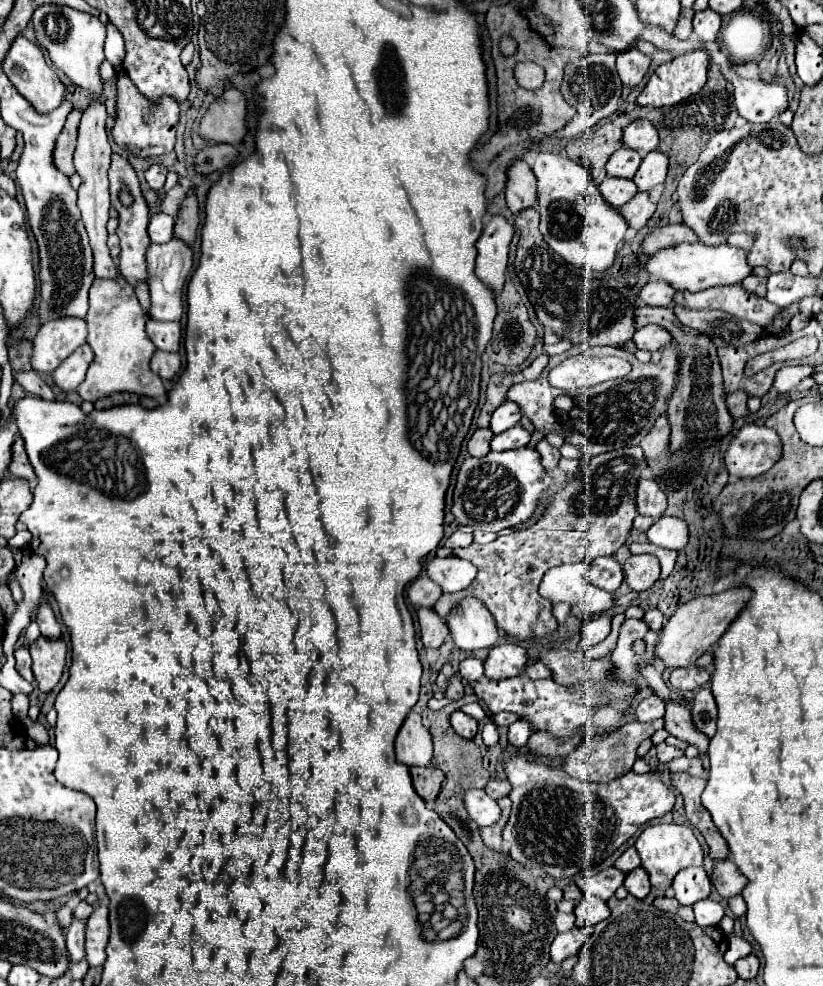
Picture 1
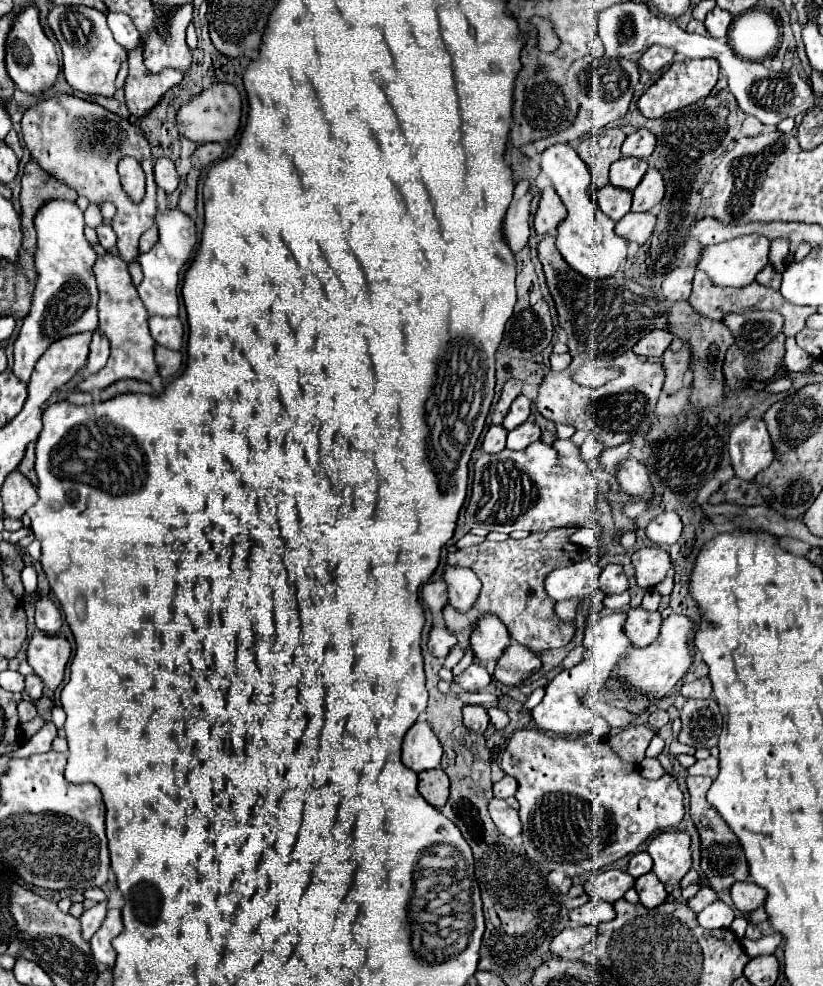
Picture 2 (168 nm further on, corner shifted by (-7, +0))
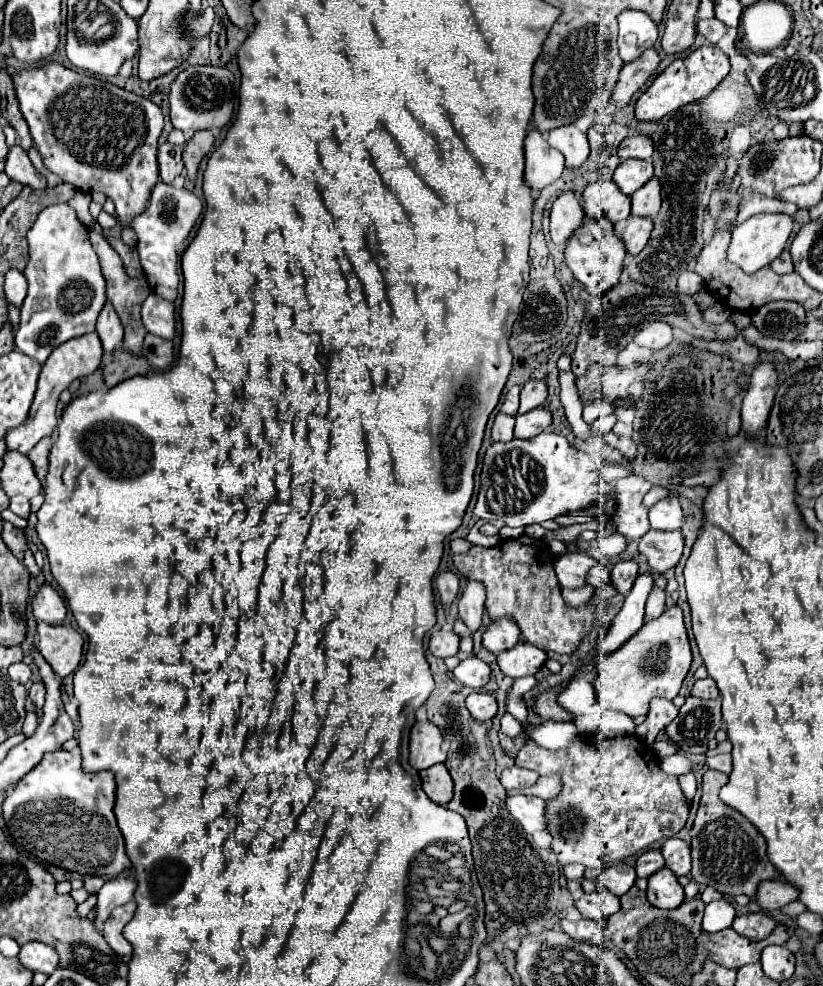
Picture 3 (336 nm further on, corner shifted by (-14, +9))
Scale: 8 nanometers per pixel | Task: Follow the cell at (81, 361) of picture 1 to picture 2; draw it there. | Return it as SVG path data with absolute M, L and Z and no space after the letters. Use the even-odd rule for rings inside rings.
M95 331L93 333L93 341L91 341L91 353L89 353L89 359L87 359L87 367L85 367L85 373L91 375L91 373L97 373L101 367L105 367L109 359L109 339Z

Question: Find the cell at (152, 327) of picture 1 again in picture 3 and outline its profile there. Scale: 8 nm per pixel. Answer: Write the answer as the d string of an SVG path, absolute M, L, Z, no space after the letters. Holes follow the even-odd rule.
M150 294L142 306L142 322L150 334L172 340L176 336L176 316L174 304L158 298L158 294Z

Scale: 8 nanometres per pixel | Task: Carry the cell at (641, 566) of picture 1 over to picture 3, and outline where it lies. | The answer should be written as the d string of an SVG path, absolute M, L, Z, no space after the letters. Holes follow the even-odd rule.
M650 530L640 538L638 550L646 556L652 574L664 574L674 568L682 556L684 536L680 530L674 532L658 532Z

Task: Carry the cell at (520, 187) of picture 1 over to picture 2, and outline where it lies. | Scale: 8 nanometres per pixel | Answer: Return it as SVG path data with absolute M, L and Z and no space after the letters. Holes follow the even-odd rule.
M547 187L541 193L541 201L539 201L539 209L535 215L535 231L539 237L545 237L547 233L555 233L559 223L567 217L567 209L561 203L559 195L555 193L553 187Z

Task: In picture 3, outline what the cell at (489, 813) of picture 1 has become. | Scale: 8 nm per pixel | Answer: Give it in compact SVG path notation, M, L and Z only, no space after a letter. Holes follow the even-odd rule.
M508 796L506 798L508 812L512 814L514 820L518 820L522 824L522 828L528 834L534 834L536 830L546 828L544 806L546 806L546 802L536 796Z

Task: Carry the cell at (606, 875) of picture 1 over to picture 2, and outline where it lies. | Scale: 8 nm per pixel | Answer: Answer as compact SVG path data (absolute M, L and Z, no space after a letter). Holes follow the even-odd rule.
M609 869L609 871L603 871L599 875L589 877L583 887L585 887L585 893L591 899L603 899L607 903L615 903L633 885L635 885L635 879L629 873L617 871L617 869Z

